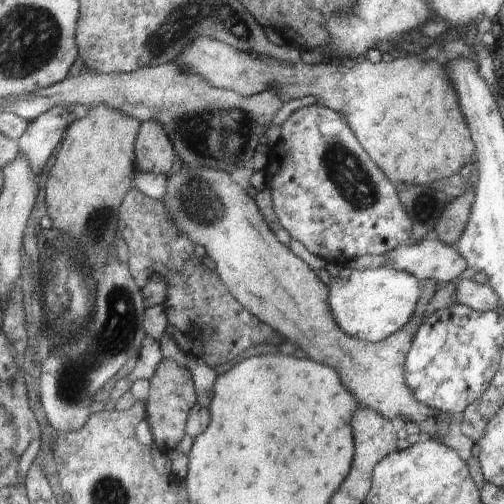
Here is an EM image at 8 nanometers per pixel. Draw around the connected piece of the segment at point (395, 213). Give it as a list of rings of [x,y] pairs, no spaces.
[[[318,102],[300,107],[298,110],[294,111],[286,118],[283,124],[281,124],[281,128],[281,139],[269,149],[268,163],[263,171],[266,173],[265,182],[273,198],[274,212],[280,224],[286,229],[286,232],[288,232],[291,238],[302,242],[308,252],[311,252],[314,256],[319,256],[327,263],[336,262],[343,266],[357,256],[364,256],[364,254],[374,254],[374,256],[386,254],[388,251],[394,249],[395,246],[412,242],[410,236],[411,218],[407,215],[405,208],[400,202],[396,184],[387,179],[387,175],[383,173],[379,166],[376,166],[375,161],[370,157],[367,151],[363,149],[363,145],[359,142],[359,139],[355,137],[355,133],[347,122],[347,118],[344,118],[344,115],[338,114],[336,111],[333,111],[331,107],[327,107]]]

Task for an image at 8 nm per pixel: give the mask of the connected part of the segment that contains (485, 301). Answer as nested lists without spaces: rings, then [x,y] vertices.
[[[468,278],[457,280],[455,302],[483,313],[501,309],[499,295],[490,284],[478,284]]]

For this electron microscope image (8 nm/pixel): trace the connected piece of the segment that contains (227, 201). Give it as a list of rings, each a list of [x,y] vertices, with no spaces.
[[[184,165],[182,170],[169,178],[168,184],[169,194],[165,202],[178,226],[196,244],[206,248],[217,262],[218,271],[227,287],[252,315],[267,322],[272,329],[279,330],[284,338],[304,350],[313,361],[339,371],[344,385],[356,395],[362,407],[379,411],[391,421],[400,421],[403,426],[411,422],[422,438],[446,437],[453,430],[455,414],[421,403],[405,378],[406,354],[411,350],[414,336],[422,325],[422,314],[437,290],[436,281],[419,281],[414,316],[390,337],[371,343],[347,335],[335,321],[327,303],[329,288],[316,278],[305,261],[294,256],[279,241],[262,212],[256,208],[254,200],[232,182],[229,172]]]

